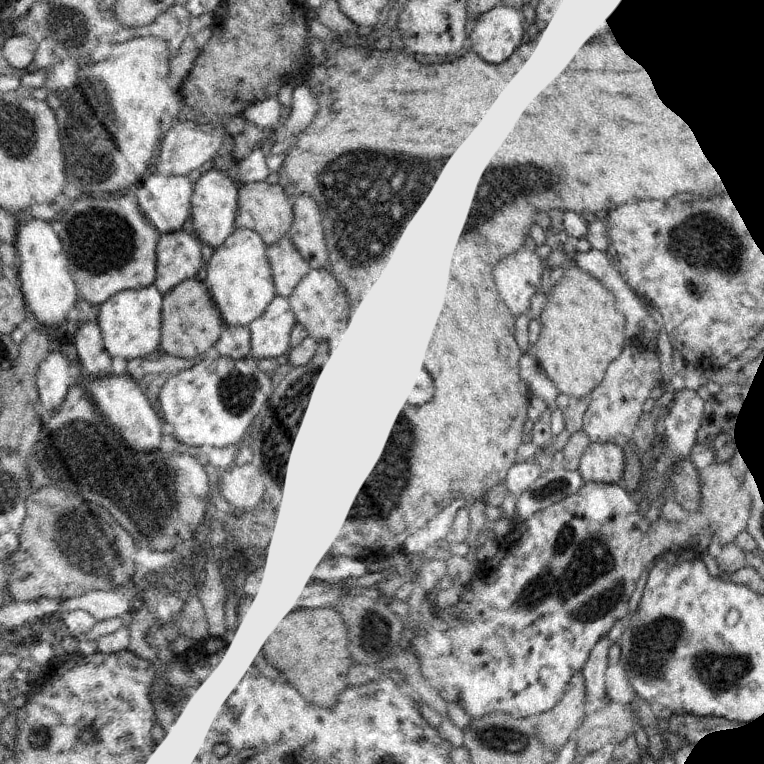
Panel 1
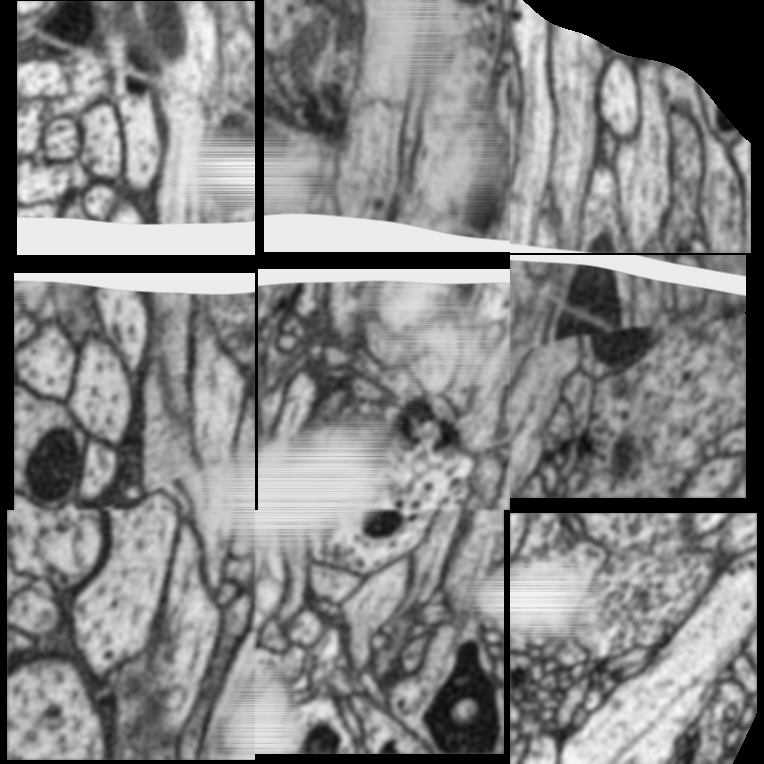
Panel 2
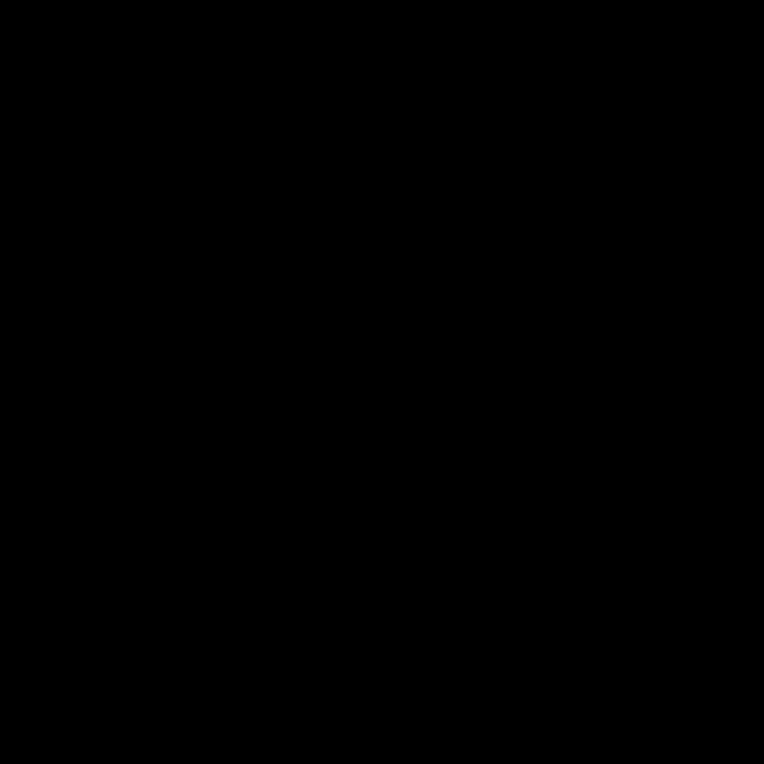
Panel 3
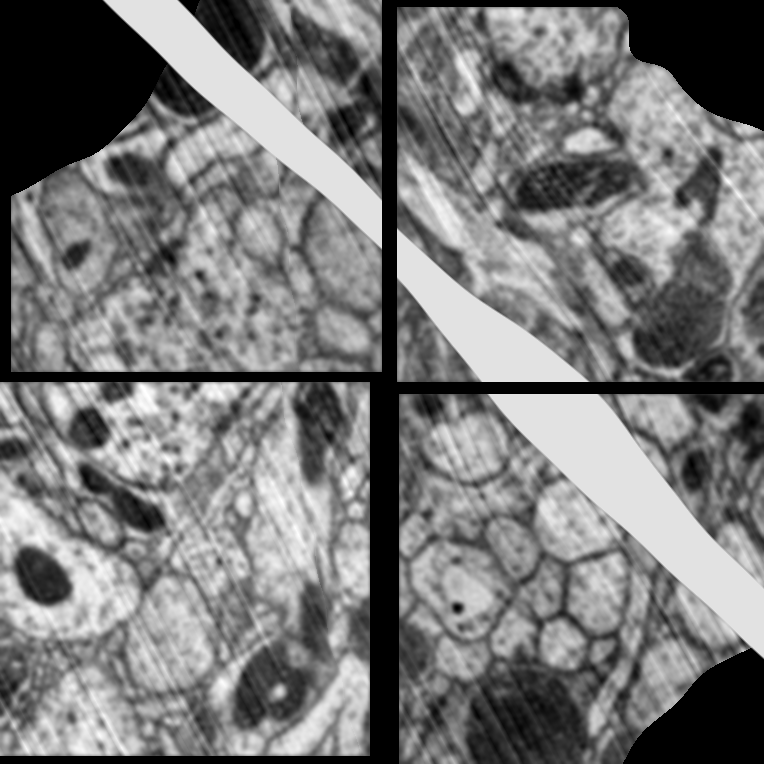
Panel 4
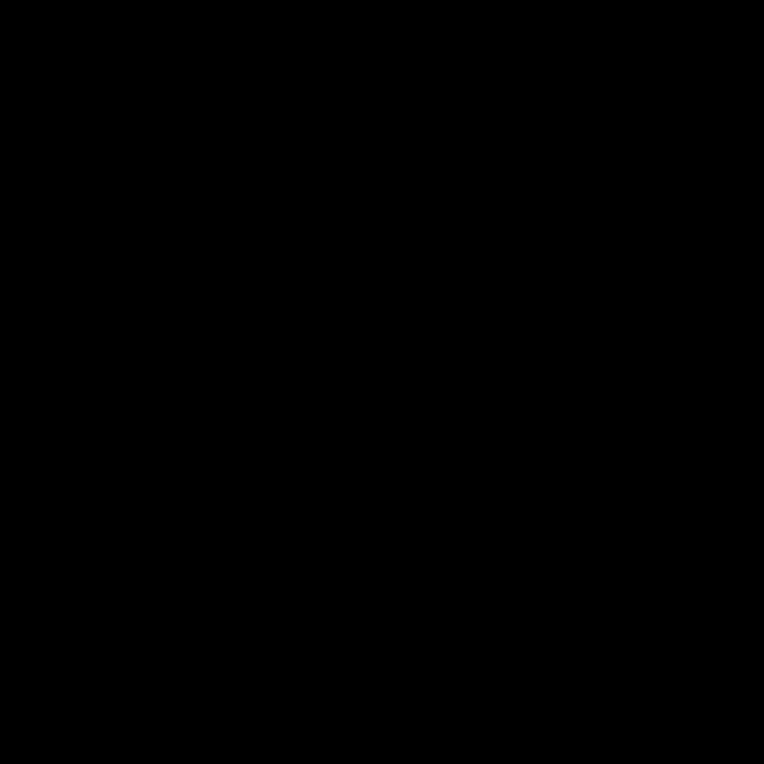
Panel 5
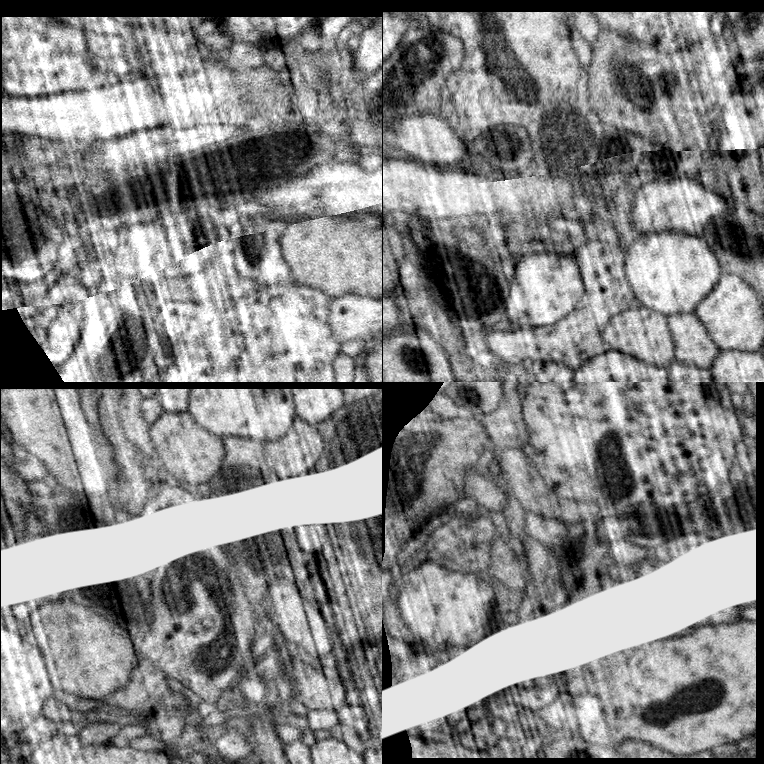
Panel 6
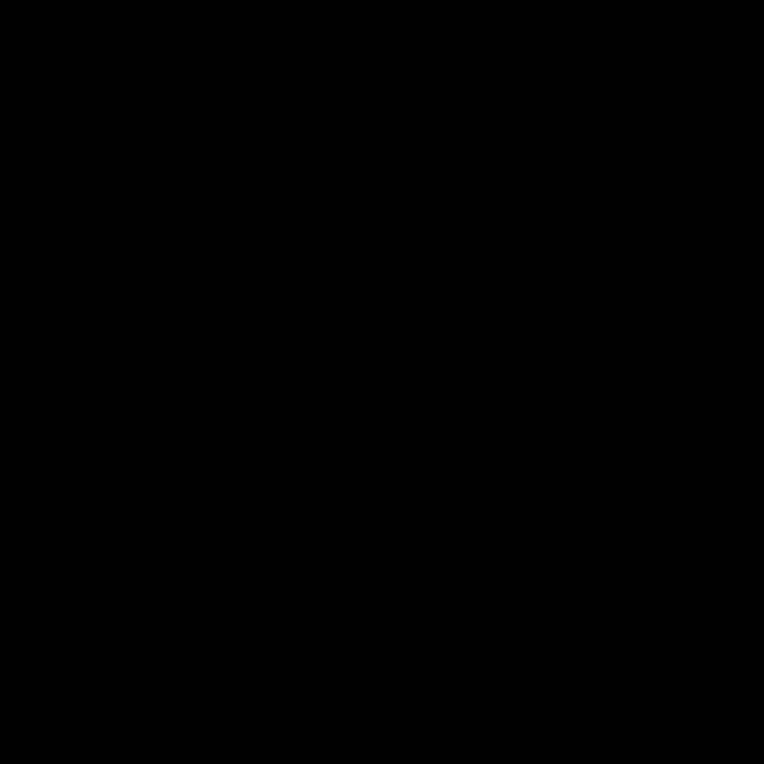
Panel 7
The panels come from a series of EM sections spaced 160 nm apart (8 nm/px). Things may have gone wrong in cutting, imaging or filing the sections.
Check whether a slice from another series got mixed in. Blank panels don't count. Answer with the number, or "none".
2

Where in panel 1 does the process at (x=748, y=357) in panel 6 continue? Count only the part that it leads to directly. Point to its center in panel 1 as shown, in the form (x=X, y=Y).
(x=165, y=199)

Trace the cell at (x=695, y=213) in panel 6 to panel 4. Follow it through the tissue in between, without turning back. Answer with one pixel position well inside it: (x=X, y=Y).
(x=662, y=415)

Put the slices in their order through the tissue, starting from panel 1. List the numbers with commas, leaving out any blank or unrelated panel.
1, 4, 6

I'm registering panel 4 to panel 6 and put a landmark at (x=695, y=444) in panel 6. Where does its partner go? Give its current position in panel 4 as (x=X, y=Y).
(x=182, y=447)

